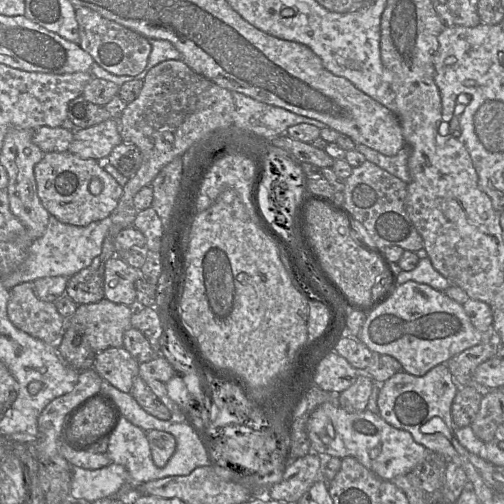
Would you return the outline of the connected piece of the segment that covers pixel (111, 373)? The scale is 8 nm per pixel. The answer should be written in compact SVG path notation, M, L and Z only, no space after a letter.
M123 347L107 348L96 354L94 369L100 377L122 392L130 393L134 379L139 375L140 363Z

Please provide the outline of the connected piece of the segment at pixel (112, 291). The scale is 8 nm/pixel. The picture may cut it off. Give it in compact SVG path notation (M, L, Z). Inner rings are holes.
M118 255L113 256L105 267L105 298L116 304L134 305L135 283L140 278L143 278L140 269L130 266Z

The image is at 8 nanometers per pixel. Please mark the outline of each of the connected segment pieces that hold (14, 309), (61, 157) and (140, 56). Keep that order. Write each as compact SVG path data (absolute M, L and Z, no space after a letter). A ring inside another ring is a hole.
M33 282L20 283L9 290L7 313L16 328L55 348L60 344L69 320L58 312L55 303L43 301L36 295Z
M70 152L44 153L34 167L34 175L43 206L51 216L69 225L84 227L110 217L123 195L123 187L106 172L103 162L82 159ZM94 179L102 185L98 195L93 195L89 190L90 182Z
M86 7L75 8L75 15L80 34L79 46L99 66L117 76L137 76L145 69L151 53L149 39Z

